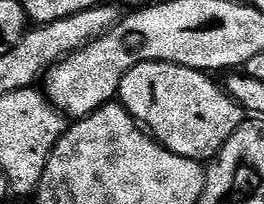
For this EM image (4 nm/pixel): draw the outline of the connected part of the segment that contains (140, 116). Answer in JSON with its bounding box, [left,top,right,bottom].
[118,62,246,160]

